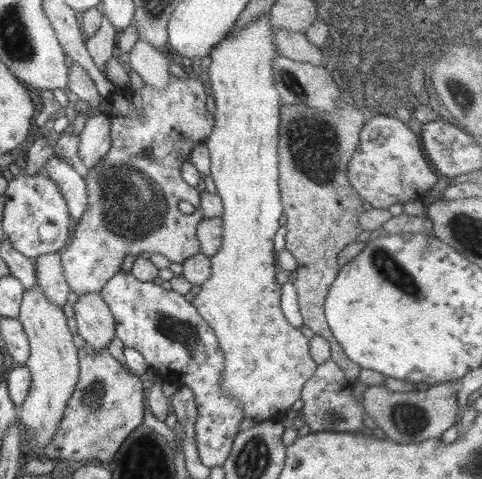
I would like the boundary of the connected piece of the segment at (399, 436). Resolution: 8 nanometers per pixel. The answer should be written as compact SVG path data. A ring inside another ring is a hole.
M448 381L434 386L419 387L412 392L396 392L386 385L369 386L362 394L367 415L374 420L388 440L396 443L415 444L428 439L441 439L445 431L460 420L456 381Z

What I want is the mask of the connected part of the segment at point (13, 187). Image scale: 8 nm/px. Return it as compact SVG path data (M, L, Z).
M42 169L32 176L20 175L7 184L5 194L4 219L1 221L2 229L10 244L33 260L36 256L57 252L68 242L72 218L68 210L68 203L62 194L62 189L48 173Z

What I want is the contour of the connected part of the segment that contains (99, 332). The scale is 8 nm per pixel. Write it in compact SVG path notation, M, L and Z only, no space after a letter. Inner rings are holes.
M98 292L80 294L73 304L74 320L78 333L92 346L92 350L104 350L116 336L113 314Z

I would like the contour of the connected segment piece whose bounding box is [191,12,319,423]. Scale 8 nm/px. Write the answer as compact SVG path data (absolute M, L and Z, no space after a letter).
M269 12L259 20L240 28L231 29L210 51L212 62L208 75L212 83L216 111L212 134L205 142L210 152L210 170L224 208L222 220L222 247L210 257L212 273L191 302L204 322L214 330L218 346L224 356L224 369L220 388L226 396L242 404L243 418L254 418L259 423L271 421L276 414L288 412L292 404L301 398L306 381L319 365L309 353L309 339L300 329L292 326L280 306L281 284L276 281L278 268L273 238L280 229L283 204L278 186L278 141L281 124L280 94L275 90L272 61L278 57L274 46L274 34L268 21Z

